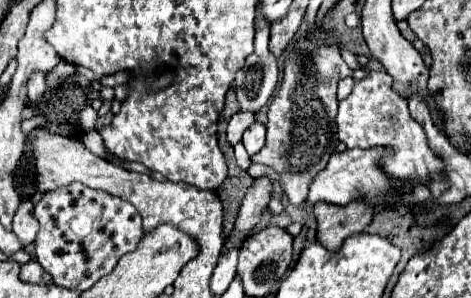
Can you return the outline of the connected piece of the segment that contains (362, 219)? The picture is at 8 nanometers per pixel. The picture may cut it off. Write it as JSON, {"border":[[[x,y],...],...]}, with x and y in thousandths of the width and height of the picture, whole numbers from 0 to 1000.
{"border":[[[671,681],[667,721],[675,742],[675,809],[696,836],[713,842],[726,809],[747,789],[773,775],[794,721],[794,701],[777,681],[739,681],[735,695]]]}

